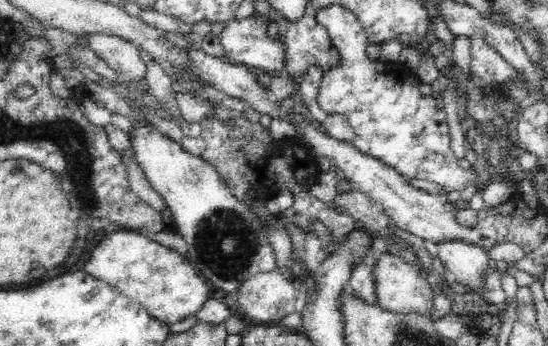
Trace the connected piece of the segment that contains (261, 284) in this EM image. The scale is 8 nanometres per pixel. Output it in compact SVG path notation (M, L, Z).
M281 271L257 273L241 283L237 303L251 322L279 323L295 311L297 290L297 284Z

